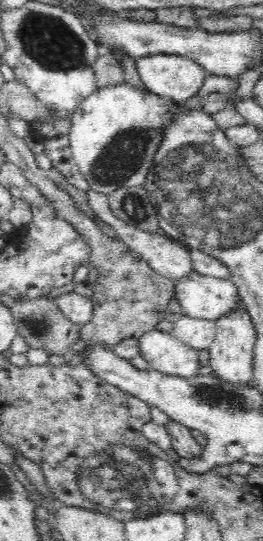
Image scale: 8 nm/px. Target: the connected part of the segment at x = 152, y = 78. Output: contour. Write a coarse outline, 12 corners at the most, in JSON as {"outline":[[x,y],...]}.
{"outline":[[176,54],[134,62],[146,90],[180,104],[208,76]]}

